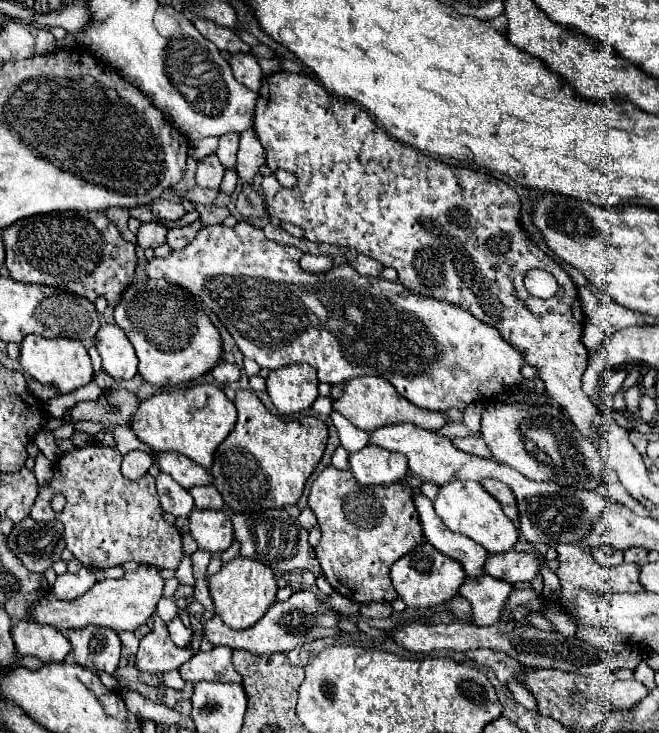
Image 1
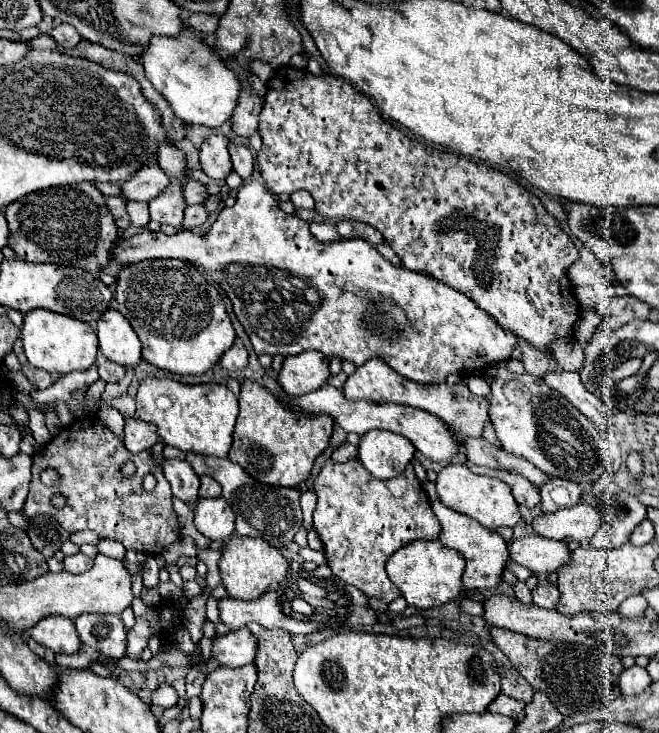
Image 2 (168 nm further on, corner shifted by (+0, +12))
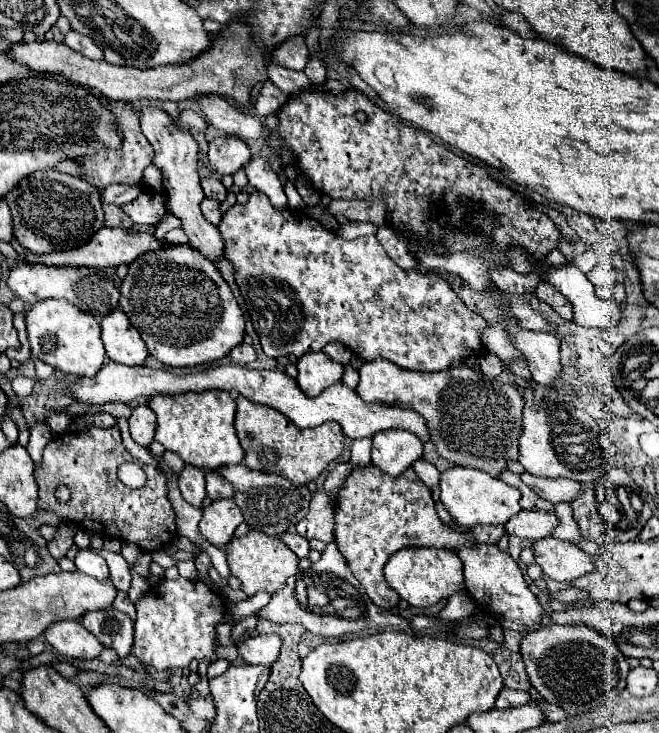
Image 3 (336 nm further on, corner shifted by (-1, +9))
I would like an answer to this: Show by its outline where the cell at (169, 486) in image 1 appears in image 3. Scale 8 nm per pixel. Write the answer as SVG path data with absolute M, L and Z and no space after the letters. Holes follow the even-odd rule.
M187 465L183 469L183 473L179 475L179 489L181 489L183 499L189 505L201 509L203 499L207 495L207 491L205 491L205 473L201 469L197 469L197 467Z

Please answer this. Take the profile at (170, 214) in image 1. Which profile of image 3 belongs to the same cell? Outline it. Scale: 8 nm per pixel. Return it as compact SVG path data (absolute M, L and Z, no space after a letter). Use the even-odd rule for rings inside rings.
M217 177L201 179L201 187L203 187L203 191L205 191L205 197L217 199L217 201L223 201L225 195L227 195L227 189L223 187L223 183L221 183Z

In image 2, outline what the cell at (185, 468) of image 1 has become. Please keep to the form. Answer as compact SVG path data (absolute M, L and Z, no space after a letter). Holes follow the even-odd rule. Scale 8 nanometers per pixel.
M186 454L186 462L192 470L202 476L210 474L222 486L222 498L230 504L236 516L236 534L262 538L270 546L282 550L294 542L294 534L302 528L302 510L300 510L300 490L268 486L252 480L240 466L232 464L228 458L212 458L200 454Z

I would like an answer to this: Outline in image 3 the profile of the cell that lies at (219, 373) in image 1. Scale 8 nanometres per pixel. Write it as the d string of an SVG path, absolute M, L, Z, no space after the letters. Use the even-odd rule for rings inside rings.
M241 343L241 345L237 345L237 347L231 351L229 357L231 357L231 361L237 363L237 365L249 365L249 363L253 363L253 361L257 359L257 353L255 353L253 345Z

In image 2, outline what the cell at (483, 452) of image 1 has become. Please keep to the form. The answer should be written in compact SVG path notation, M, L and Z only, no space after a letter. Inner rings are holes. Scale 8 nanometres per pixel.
M464 438L462 444L464 444L466 458L470 462L474 462L474 464L520 474L520 476L528 478L534 486L540 486L540 484L544 484L548 480L548 474L540 472L528 460L518 458L518 456L512 456L510 452L504 452L504 448L498 448L498 446L490 444L484 438Z

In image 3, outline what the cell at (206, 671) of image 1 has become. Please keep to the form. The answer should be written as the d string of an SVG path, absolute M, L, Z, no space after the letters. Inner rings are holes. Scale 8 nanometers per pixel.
M271 633L271 635L253 635L249 637L241 647L241 659L251 665L273 665L277 661L281 649L281 637Z

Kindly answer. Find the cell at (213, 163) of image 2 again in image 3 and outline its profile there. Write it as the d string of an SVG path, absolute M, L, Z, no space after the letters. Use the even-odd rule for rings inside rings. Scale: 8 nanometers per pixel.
M219 135L209 141L207 157L209 157L209 165L215 173L233 175L251 159L251 149L239 137Z

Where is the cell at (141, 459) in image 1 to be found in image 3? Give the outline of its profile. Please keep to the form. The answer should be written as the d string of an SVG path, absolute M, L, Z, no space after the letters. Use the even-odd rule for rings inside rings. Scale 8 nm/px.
M139 405L139 407L133 409L133 413L129 417L129 429L131 429L133 439L139 445L147 447L153 441L153 435L155 435L155 415L153 415L149 405Z

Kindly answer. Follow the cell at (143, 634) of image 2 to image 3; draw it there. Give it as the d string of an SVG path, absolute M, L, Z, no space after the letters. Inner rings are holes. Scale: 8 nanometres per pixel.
M177 577L175 581L159 581L153 585L145 597L135 603L137 619L135 619L135 643L133 655L153 667L155 671L165 669L185 669L191 661L217 661L215 647L217 631L215 627L223 623L225 605L219 593L215 593L209 585L197 579Z

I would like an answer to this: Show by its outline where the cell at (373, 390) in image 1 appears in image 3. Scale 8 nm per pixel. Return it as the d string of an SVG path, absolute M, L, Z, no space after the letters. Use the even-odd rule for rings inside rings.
M381 357L365 363L359 369L359 375L361 379L357 385L357 393L365 403L399 405L403 409L419 413L427 423L437 453L453 465L473 467L489 473L491 477L499 477L501 471L507 469L509 461L517 461L525 401L513 379L497 377L491 381L481 371L475 371L467 365L433 373L417 373L401 369Z

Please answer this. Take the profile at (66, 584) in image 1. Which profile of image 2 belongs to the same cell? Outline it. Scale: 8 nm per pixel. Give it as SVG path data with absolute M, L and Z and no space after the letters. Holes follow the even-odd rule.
M74 554L74 556L66 556L64 558L64 570L66 572L74 572L74 574L82 574L82 572L86 572L86 570L90 570L92 568L92 558L88 558L88 556L84 556L84 554Z

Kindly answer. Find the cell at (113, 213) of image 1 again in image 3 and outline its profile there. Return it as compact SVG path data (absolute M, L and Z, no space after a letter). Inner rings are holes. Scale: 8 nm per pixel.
M103 205L105 211L105 225L107 227L123 227L123 229L131 229L133 221L121 211L121 207L117 205Z

